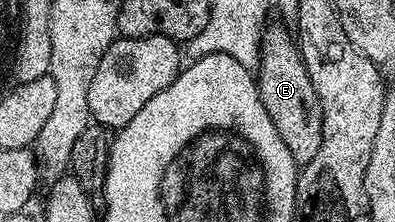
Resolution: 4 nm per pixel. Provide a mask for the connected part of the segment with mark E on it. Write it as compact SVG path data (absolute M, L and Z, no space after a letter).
M268 30L260 37L258 87L262 106L266 106L266 114L270 114L274 130L278 130L282 142L286 142L286 150L290 150L297 165L308 164L310 158L318 154L318 146L322 146L322 106L318 102L318 94L314 94L300 49L289 33L287 36L284 32Z

